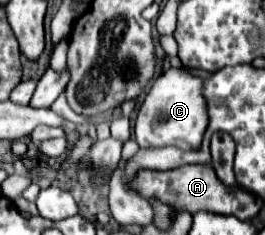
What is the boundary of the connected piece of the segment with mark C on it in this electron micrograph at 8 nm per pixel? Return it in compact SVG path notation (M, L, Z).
M169 69L161 77L157 77L147 93L137 121L135 121L135 141L139 147L167 147L173 145L183 151L199 149L201 137L207 127L207 111L205 99L201 97L203 79L193 77L187 69Z

